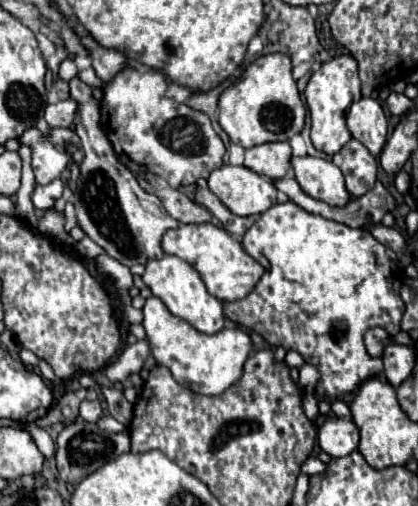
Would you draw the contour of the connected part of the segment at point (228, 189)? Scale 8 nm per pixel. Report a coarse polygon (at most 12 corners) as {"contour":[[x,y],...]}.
{"contour":[[220,166],[208,188],[236,216],[276,202],[270,178]]}

